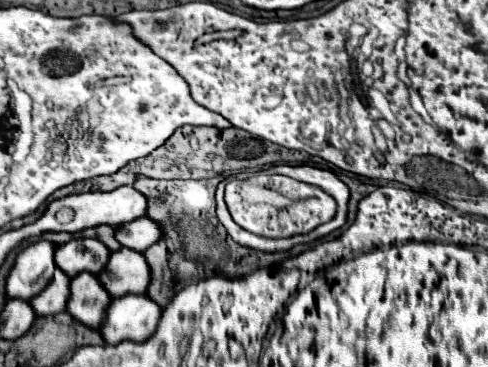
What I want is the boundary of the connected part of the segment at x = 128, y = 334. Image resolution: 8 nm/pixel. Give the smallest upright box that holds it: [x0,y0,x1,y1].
[98,293,162,345]

